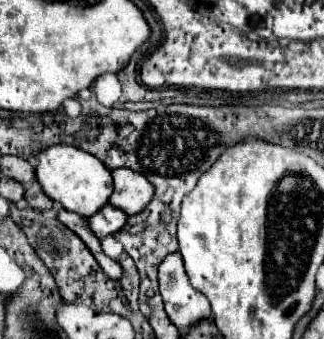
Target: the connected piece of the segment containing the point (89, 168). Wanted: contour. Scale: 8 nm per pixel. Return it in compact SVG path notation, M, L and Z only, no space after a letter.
M53 145L41 151L35 173L37 173L37 181L41 183L49 199L59 201L67 211L73 211L81 217L95 215L99 207L109 203L113 191L111 171L103 167L103 163L95 159L91 153L85 153L83 149L73 145Z

